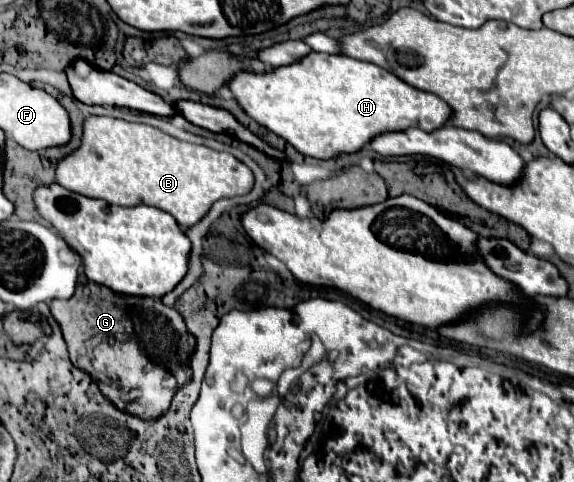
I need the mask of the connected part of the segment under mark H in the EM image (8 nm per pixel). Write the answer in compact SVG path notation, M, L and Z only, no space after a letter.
M317 52L271 74L239 72L227 88L261 126L287 140L301 154L323 160L359 152L379 134L407 128L433 132L445 126L453 114L439 96L409 86L385 68L349 56Z

